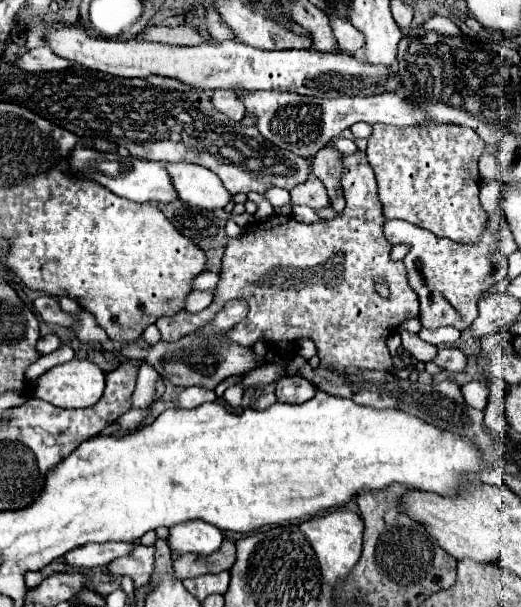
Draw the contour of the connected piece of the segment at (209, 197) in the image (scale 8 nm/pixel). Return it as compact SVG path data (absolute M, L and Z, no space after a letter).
M178 162L168 164L168 174L174 182L180 200L184 200L190 206L204 210L218 210L226 208L232 202L232 194L224 188L220 178L208 168Z

